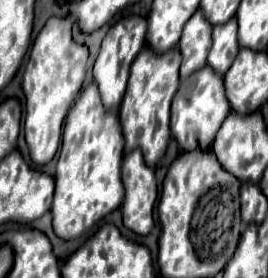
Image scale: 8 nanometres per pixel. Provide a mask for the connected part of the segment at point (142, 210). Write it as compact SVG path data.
M139 150L125 156L121 178L125 184L125 202L121 206L123 224L139 236L147 236L153 222L153 208L157 200L157 180L155 172L145 164Z

